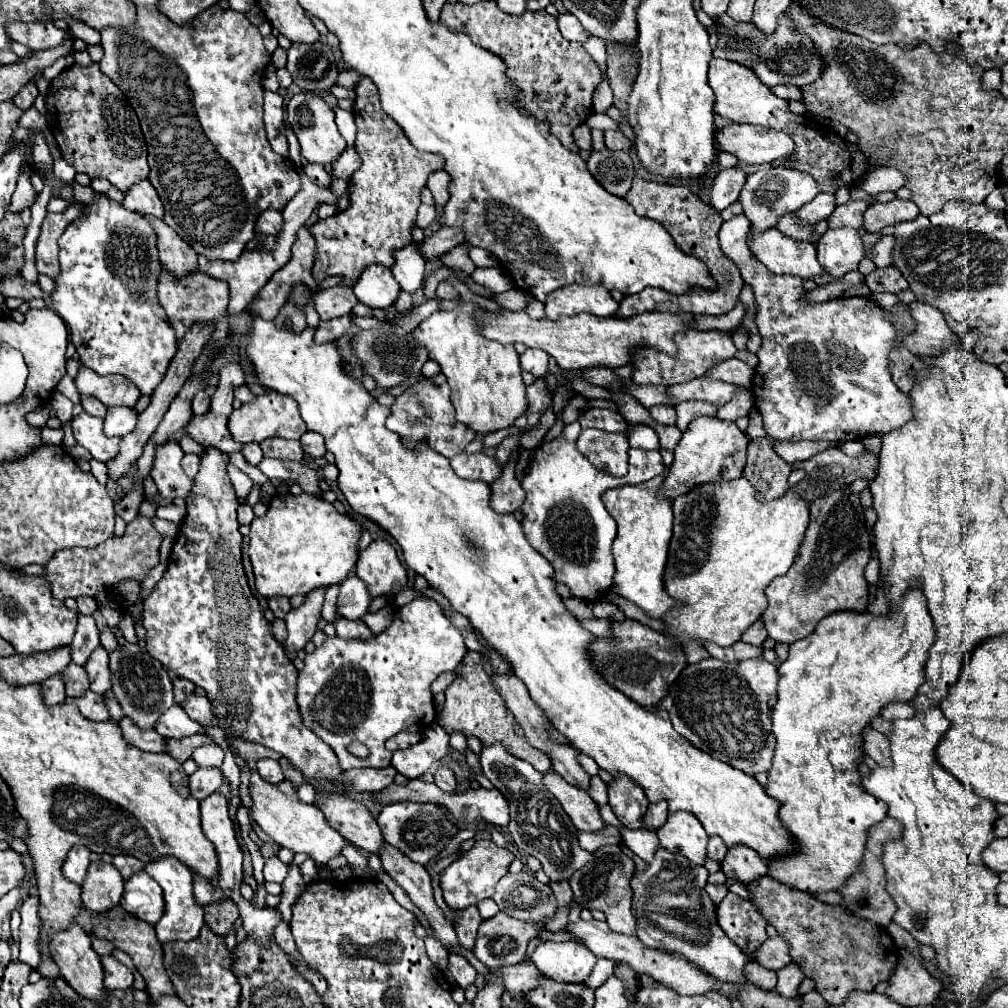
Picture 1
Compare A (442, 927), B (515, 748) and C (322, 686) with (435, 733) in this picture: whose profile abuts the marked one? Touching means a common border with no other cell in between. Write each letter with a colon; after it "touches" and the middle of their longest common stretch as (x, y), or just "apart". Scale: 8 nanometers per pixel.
A: apart
B: touches (442, 727)
C: touches (426, 728)

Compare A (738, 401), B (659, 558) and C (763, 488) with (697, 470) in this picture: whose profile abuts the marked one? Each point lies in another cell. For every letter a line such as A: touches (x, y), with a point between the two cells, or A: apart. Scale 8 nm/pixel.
A: touches (723, 420)
B: touches (658, 489)
C: touches (745, 458)

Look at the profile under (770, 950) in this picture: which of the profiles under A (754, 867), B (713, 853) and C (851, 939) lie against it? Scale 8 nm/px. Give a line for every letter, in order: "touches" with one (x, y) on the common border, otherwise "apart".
A: apart
B: apart
C: touches (787, 943)

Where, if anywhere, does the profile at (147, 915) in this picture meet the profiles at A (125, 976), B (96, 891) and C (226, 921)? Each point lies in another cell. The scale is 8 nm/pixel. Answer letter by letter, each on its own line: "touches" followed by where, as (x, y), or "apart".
A: apart
B: touches (122, 893)
C: apart

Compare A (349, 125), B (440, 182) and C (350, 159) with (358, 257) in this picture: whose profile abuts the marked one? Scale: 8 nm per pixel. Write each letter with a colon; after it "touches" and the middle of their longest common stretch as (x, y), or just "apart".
A: touches (356, 126)
B: touches (430, 173)
C: touches (360, 163)

